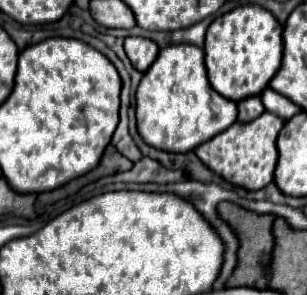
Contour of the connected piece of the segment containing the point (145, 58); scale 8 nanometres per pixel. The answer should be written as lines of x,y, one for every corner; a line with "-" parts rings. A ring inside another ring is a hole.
126,37
124,49
132,65
142,73
154,63
158,55
158,45
152,39
144,39
144,37

